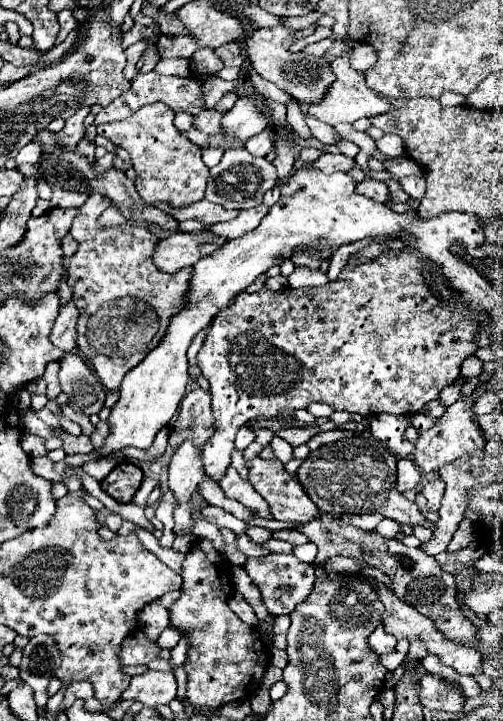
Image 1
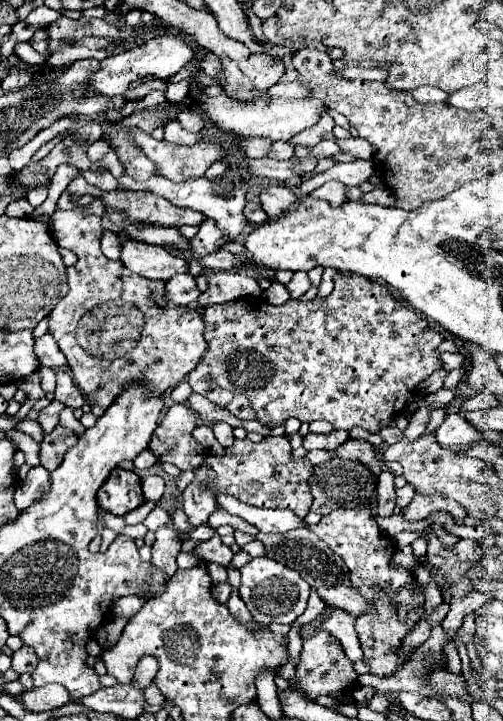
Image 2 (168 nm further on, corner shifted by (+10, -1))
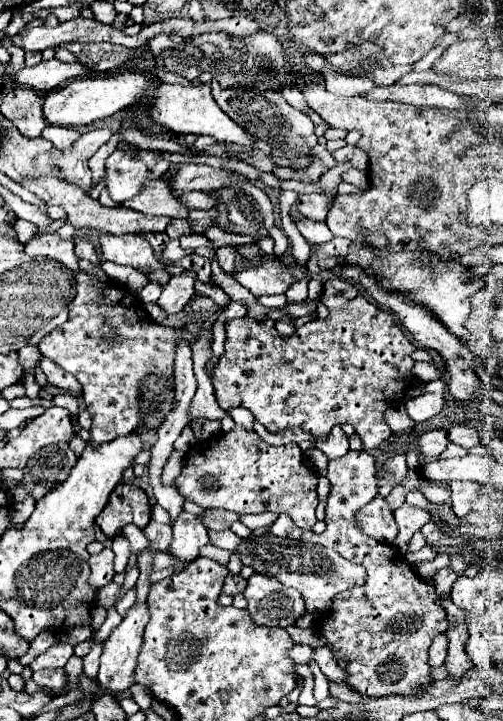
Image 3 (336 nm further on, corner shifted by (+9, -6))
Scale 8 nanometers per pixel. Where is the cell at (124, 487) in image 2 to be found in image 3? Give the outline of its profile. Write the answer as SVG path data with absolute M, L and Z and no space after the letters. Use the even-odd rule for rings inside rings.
M119 483L109 495L109 503L97 517L97 525L107 537L115 537L127 523L143 529L151 519L151 505L141 487Z

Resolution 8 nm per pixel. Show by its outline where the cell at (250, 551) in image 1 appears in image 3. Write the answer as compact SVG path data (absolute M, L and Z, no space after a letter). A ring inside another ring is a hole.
M153 551L153 575L151 575L151 583L157 583L157 581L161 581L161 579L165 579L169 575L175 575L177 571L185 569L185 565L189 565L189 563L181 563L179 559L175 561L173 555L169 555L169 553L161 553L161 551L155 553Z

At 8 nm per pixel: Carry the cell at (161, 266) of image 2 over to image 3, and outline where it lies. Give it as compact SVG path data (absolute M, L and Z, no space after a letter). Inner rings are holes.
M103 235L99 245L101 245L103 259L113 261L117 265L133 267L133 269L145 269L149 271L147 279L153 283L159 283L161 287L169 283L171 273L165 269L163 263L159 263L153 257L153 249L143 237L139 235L123 235L123 237Z

